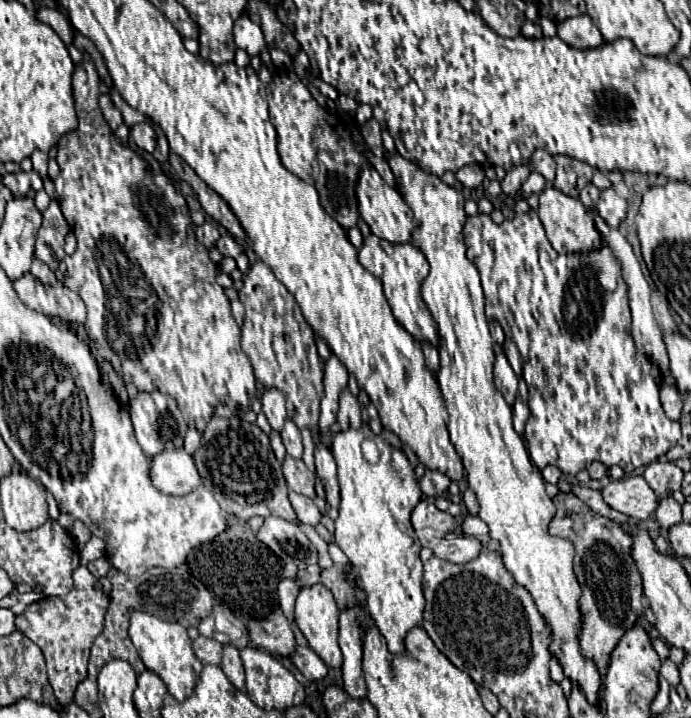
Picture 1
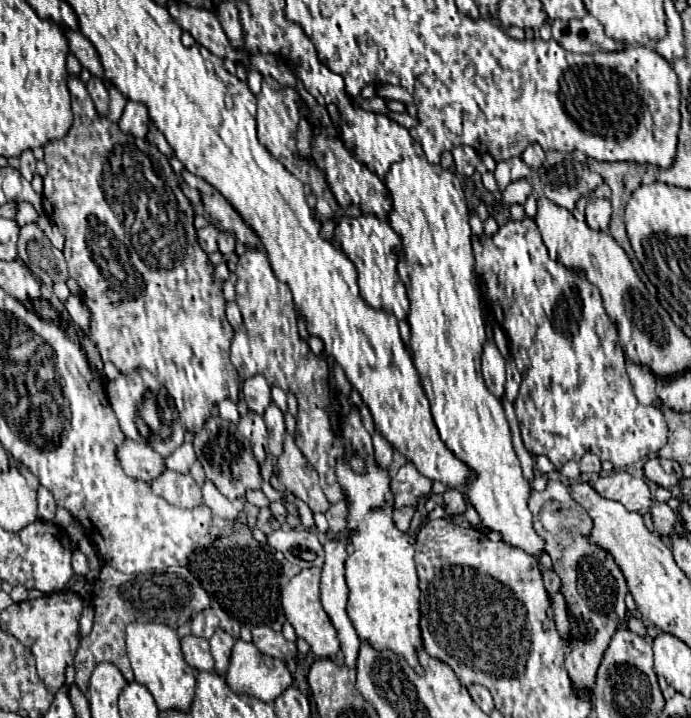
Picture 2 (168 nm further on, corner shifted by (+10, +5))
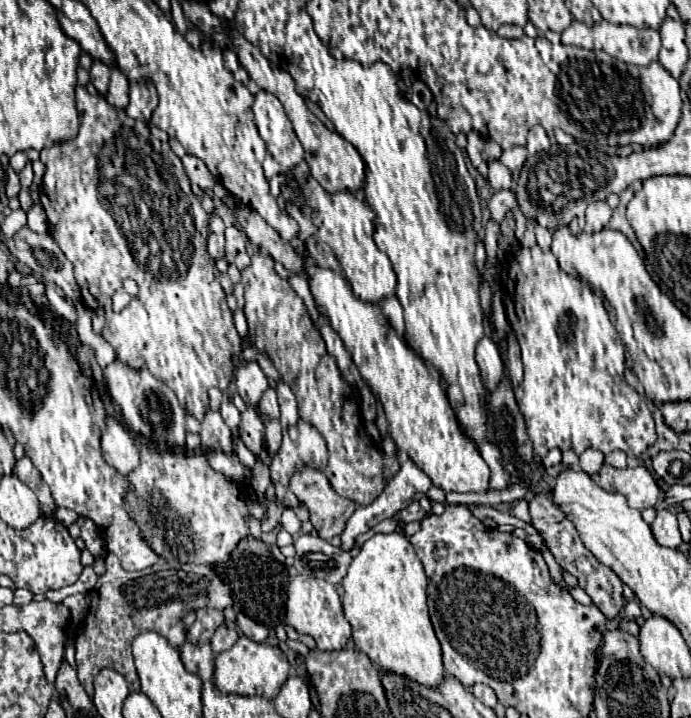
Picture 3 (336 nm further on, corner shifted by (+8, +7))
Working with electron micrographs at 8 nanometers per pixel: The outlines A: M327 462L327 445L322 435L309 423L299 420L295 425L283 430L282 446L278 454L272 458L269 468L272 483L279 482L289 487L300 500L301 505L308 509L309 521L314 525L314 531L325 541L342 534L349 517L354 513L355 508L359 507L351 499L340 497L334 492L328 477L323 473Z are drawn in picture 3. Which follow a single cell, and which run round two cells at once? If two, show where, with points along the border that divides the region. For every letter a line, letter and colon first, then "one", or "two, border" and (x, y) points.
A: two, border (322, 470), (309, 465), (298, 467), (289, 476), (288, 486)

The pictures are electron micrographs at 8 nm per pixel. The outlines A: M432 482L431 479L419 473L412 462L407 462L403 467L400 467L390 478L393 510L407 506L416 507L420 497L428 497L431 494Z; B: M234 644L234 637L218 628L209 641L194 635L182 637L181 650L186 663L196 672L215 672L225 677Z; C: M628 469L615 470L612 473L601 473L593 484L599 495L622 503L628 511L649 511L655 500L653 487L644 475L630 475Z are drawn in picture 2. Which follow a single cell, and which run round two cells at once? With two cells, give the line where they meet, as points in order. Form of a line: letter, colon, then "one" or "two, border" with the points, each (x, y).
A: one
B: two, border (209, 641), (211, 656), (215, 671)
C: one

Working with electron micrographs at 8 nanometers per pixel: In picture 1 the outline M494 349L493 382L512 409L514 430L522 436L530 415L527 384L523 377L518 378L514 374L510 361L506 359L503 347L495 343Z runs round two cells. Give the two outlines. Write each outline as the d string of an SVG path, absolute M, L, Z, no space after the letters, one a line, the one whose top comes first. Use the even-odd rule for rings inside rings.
M495 343L494 349L493 382L504 400L512 407L519 388L519 378L514 374L510 361L506 359L503 347Z
M523 377L519 378L519 388L514 401L512 409L513 417L513 428L516 430L518 435L523 435L525 431L525 424L530 415L530 410L528 407L528 397L529 392L527 390L527 384Z

